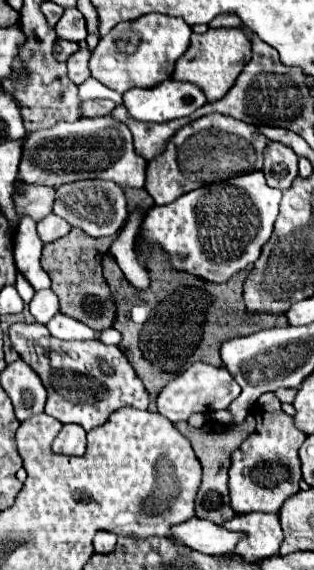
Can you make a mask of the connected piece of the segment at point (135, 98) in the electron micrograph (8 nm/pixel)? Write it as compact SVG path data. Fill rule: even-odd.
M166 79L152 89L128 89L124 93L124 107L136 121L166 123L188 117L206 103L198 85L186 81Z

